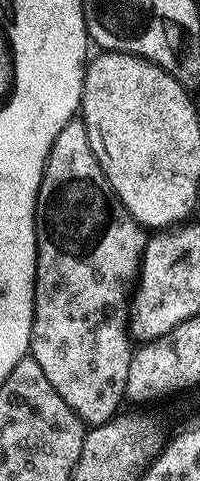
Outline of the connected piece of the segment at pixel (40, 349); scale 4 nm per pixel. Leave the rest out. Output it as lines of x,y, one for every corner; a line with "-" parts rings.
75,117
63,125
63,133
59,133
55,145
51,145
37,194
37,218
37,280
29,338
31,358
39,361
51,385
55,385
63,401
71,405
82,423
105,423
122,410
121,402
127,399
127,369
134,353
134,348
129,347
127,304
141,269
147,235
109,186
80,118

